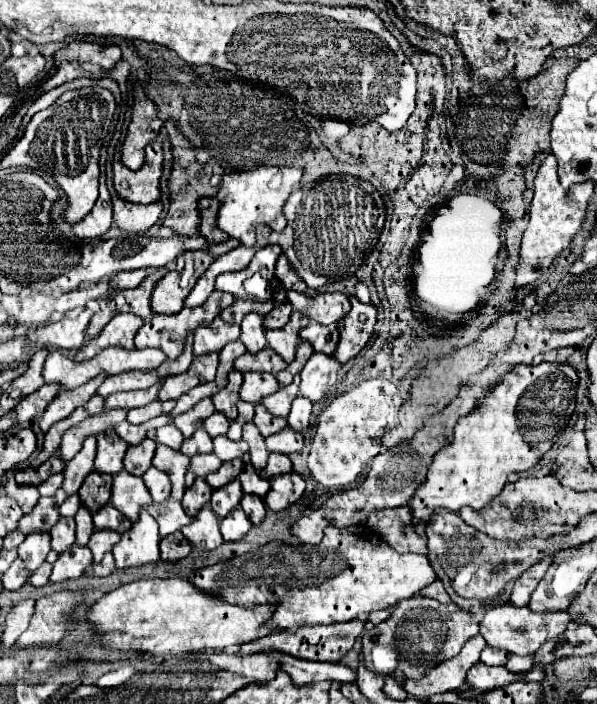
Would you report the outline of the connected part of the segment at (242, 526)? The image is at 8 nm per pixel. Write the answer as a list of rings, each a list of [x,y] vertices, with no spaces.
[[[235,508],[235,512],[231,512],[231,516],[225,516],[219,526],[221,526],[223,538],[227,542],[233,542],[233,540],[241,540],[253,524],[249,522],[249,518],[245,516],[245,512],[241,508]]]

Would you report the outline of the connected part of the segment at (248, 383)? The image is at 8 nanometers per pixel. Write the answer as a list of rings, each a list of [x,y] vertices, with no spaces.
[[[245,372],[243,386],[241,386],[241,400],[257,404],[265,396],[277,392],[279,388],[281,384],[269,372]]]

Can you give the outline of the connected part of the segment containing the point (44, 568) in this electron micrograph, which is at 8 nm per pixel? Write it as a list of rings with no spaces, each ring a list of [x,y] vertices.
[[[47,561],[43,562],[33,574],[31,574],[31,578],[29,578],[29,582],[33,584],[33,586],[45,586],[47,582],[49,582],[49,576],[52,573],[52,564],[49,564]]]

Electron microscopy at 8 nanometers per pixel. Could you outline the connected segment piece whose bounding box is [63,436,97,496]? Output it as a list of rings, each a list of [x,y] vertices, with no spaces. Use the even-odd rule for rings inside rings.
[[[93,436],[87,438],[87,440],[83,442],[83,448],[79,450],[79,454],[65,464],[65,468],[63,468],[63,476],[65,476],[65,480],[63,480],[63,490],[67,492],[67,496],[77,494],[77,490],[81,488],[81,482],[85,480],[85,476],[93,472],[95,446],[97,446],[95,438],[93,438]]]

